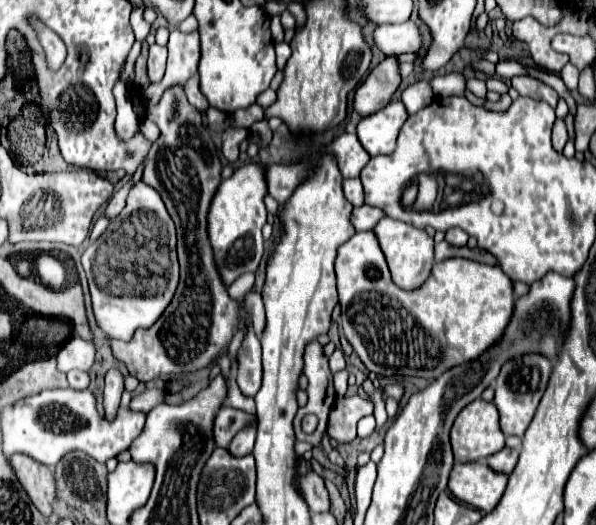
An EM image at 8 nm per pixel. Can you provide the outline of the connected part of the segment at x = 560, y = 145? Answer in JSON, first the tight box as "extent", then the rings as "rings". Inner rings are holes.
{"extent":[552,119,568,153],"rings":[[[556,119],[554,127],[552,127],[552,143],[554,143],[554,149],[562,153],[566,141],[568,141],[568,129],[566,129],[566,123],[564,123],[564,119]]]}

